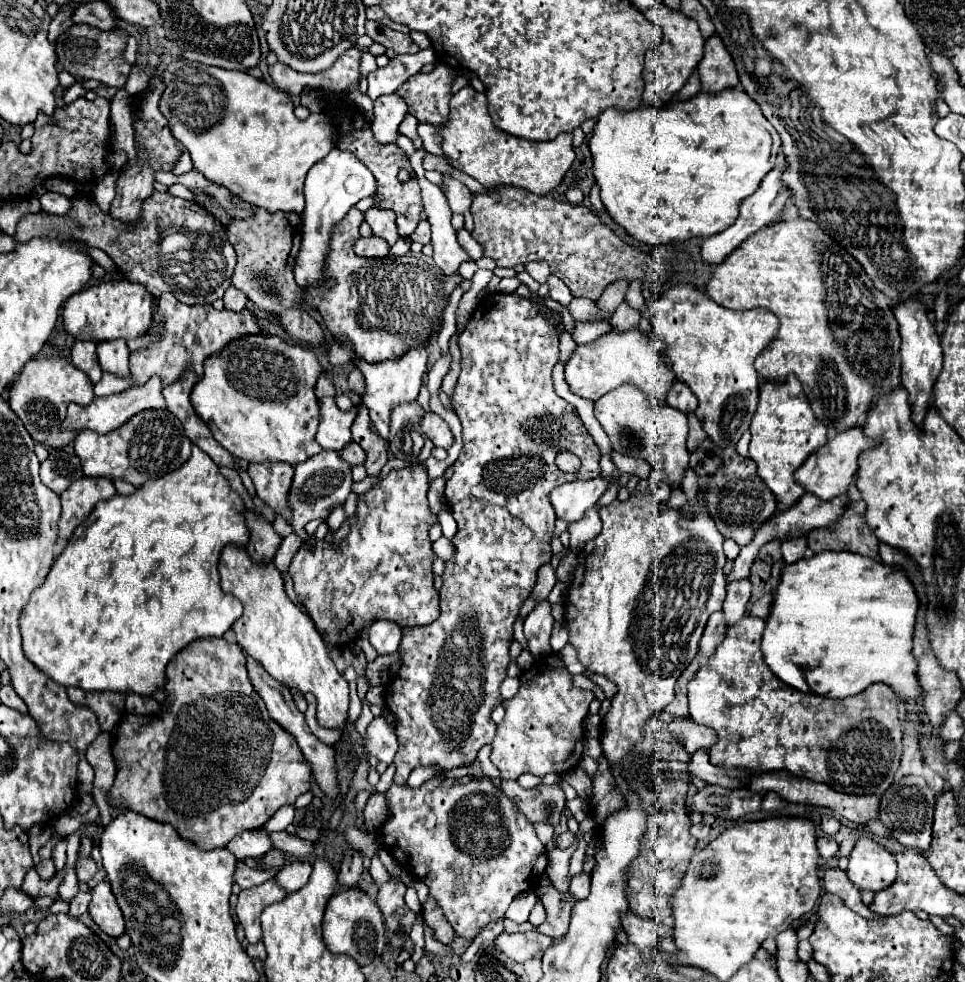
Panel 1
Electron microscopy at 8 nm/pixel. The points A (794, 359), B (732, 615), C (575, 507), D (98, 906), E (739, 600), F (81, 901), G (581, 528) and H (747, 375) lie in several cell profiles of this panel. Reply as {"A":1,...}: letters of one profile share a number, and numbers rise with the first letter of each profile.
{"A":1,"B":2,"C":3,"D":4,"E":2,"F":5,"G":6,"H":7}

